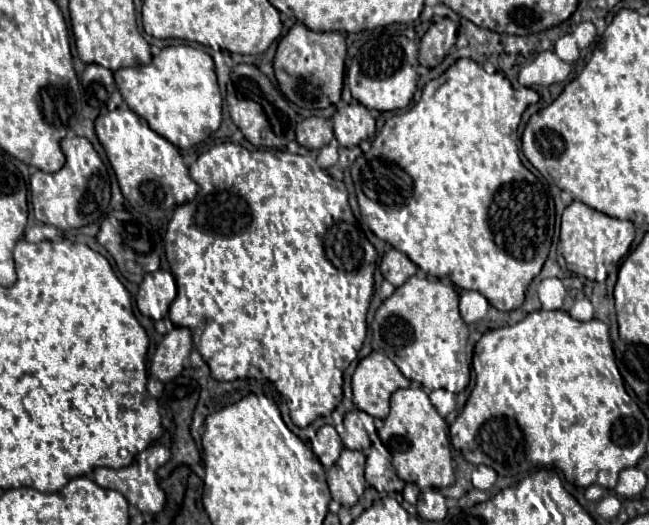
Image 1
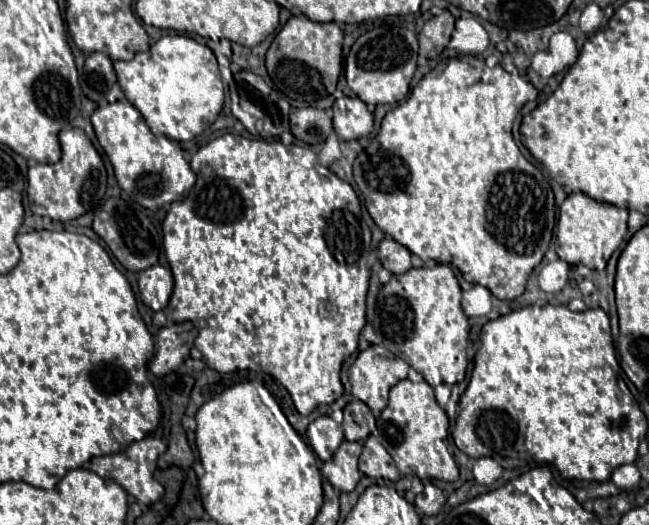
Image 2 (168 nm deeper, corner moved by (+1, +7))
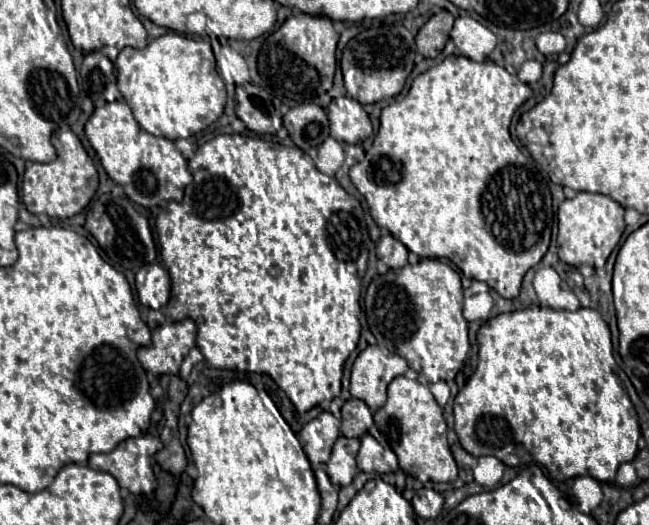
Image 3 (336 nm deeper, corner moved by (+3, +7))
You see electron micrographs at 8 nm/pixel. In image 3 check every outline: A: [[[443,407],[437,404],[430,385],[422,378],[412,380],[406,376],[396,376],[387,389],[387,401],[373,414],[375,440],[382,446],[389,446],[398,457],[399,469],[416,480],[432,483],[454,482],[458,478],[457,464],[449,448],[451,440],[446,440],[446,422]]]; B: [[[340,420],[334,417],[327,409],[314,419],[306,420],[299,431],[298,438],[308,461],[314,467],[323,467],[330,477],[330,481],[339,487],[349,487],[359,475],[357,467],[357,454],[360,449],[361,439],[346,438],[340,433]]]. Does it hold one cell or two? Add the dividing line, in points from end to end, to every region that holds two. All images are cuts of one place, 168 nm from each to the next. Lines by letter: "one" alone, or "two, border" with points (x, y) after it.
A: one
B: two, border (341, 435), (333, 444), (329, 457), (323, 467)

